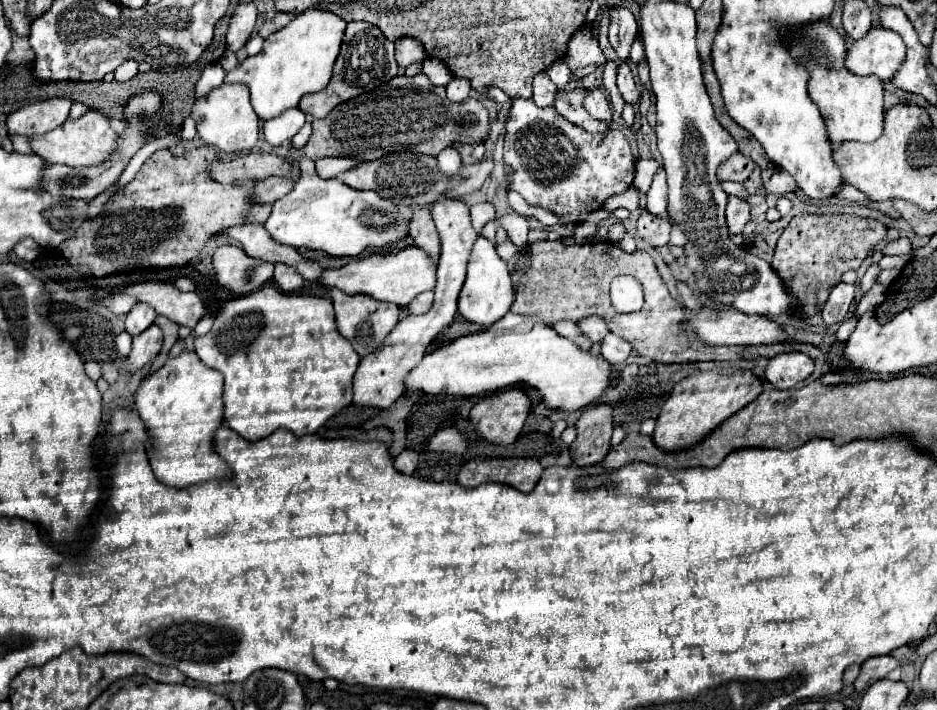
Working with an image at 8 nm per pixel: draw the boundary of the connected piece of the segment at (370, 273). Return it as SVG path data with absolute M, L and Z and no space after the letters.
M407 245L397 253L371 255L367 259L349 261L341 269L325 269L321 283L325 287L341 287L341 291L347 293L365 293L377 301L389 301L399 307L405 307L419 293L435 287L435 273L437 263L429 257L429 253L417 245Z

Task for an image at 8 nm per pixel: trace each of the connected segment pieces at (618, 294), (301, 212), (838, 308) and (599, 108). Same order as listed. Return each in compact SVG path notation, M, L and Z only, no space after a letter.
M617 277L611 287L611 301L619 313L643 309L643 285L633 277Z
M292 147L291 152L299 161L302 176L291 193L273 203L273 211L263 223L277 243L319 249L335 257L357 257L367 247L385 247L407 235L407 217L401 217L393 203L373 191L351 189L339 179L325 181L302 150Z
M839 283L837 287L833 287L833 291L821 311L823 321L827 325L841 323L847 317L847 311L849 311L849 305L853 303L853 299L855 299L855 285Z
M601 91L587 93L583 105L585 105L585 109L589 111L591 117L595 117L595 119L599 119L603 123L611 123L613 111L611 111L611 103L609 103L609 99L607 99L605 93L601 93Z

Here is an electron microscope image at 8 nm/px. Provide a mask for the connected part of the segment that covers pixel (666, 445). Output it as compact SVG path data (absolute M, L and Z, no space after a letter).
M697 371L681 379L657 417L653 441L665 451L677 451L699 443L709 431L721 425L727 417L743 409L747 403L757 399L765 383L753 371Z

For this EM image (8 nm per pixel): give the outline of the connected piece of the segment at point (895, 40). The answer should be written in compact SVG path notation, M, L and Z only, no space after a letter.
M873 27L865 37L857 39L849 49L847 69L857 75L875 75L881 81L889 81L889 77L893 77L901 69L901 65L905 63L905 57L907 57L907 47L897 33L883 27Z

